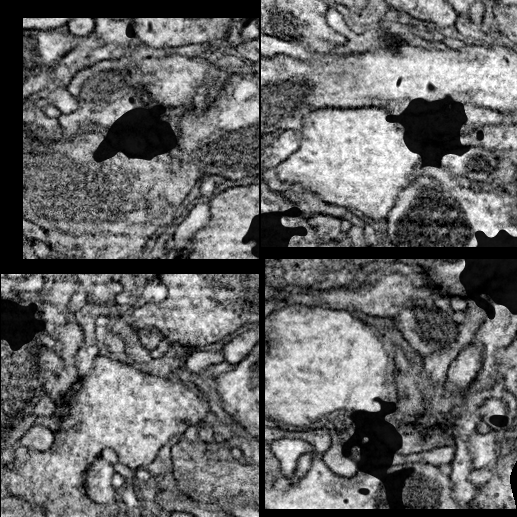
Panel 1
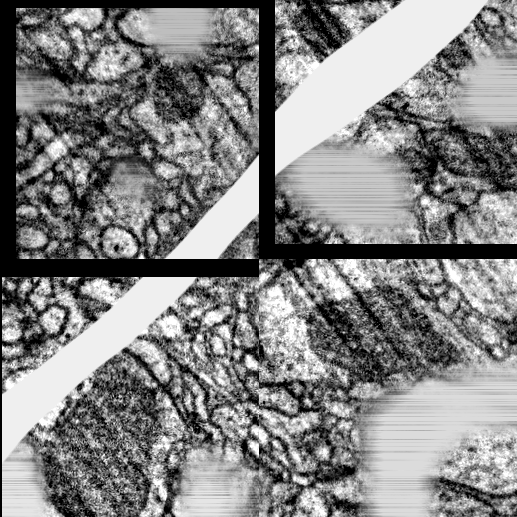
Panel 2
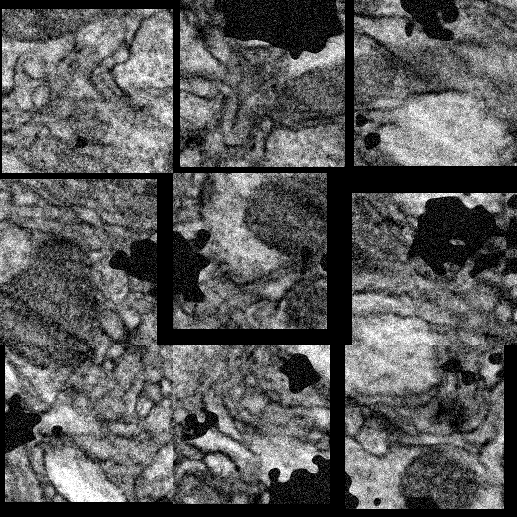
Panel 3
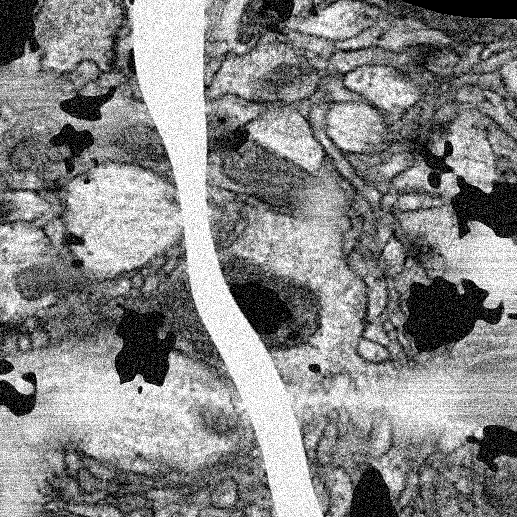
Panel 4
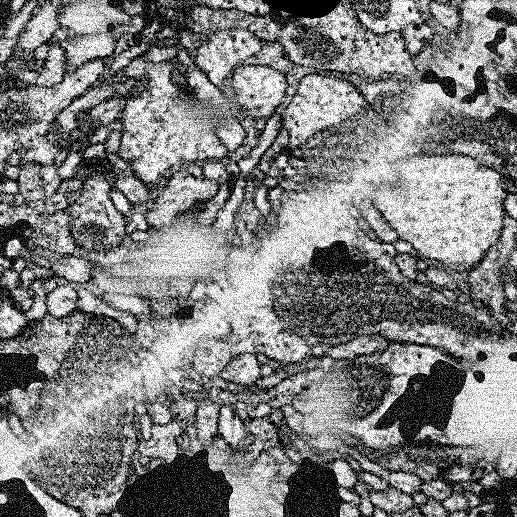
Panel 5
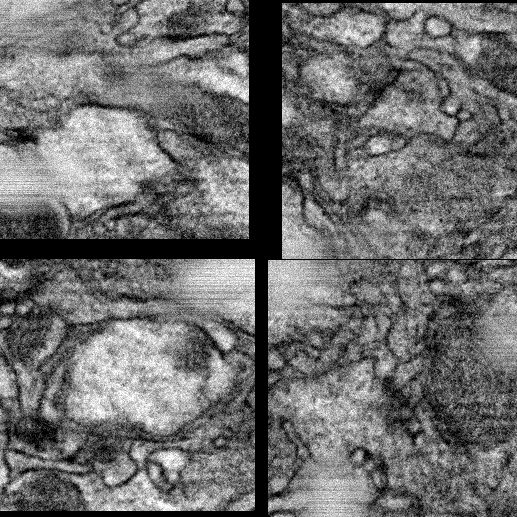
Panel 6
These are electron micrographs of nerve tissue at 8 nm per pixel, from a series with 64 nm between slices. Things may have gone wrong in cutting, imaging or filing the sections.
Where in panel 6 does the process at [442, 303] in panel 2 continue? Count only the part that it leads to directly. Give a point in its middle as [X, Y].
[132, 225]

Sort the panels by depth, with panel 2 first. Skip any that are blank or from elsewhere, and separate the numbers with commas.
2, 5, 4, 3, 6, 1

